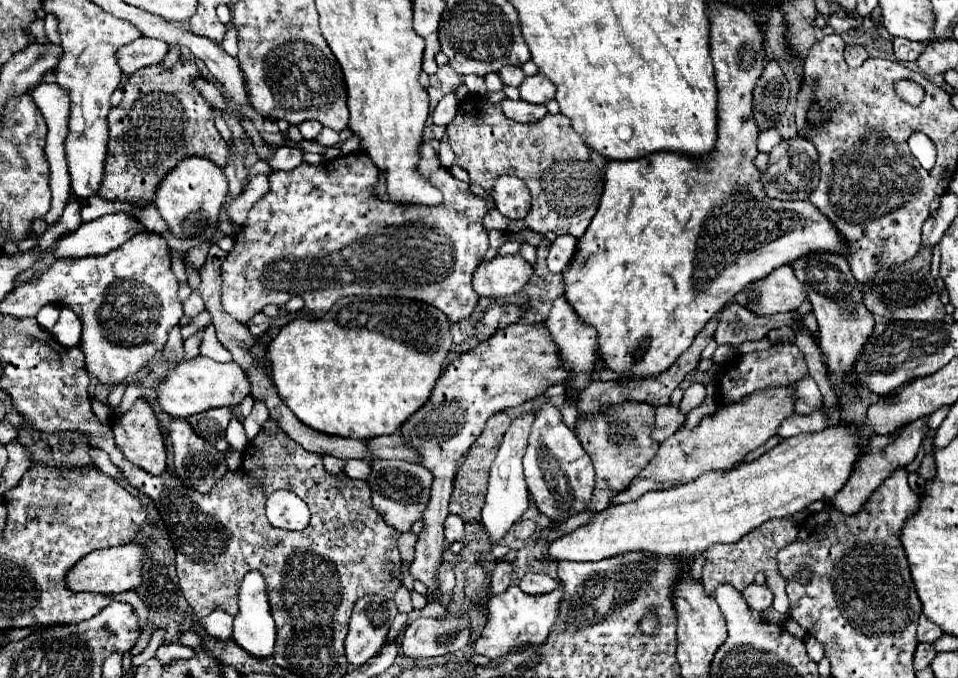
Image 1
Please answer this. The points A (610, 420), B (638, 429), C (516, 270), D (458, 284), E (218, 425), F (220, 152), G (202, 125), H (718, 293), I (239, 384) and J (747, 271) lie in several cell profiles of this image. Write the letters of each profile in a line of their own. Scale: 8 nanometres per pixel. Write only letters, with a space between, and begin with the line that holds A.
A B
C
D
E
F G
H J
I

